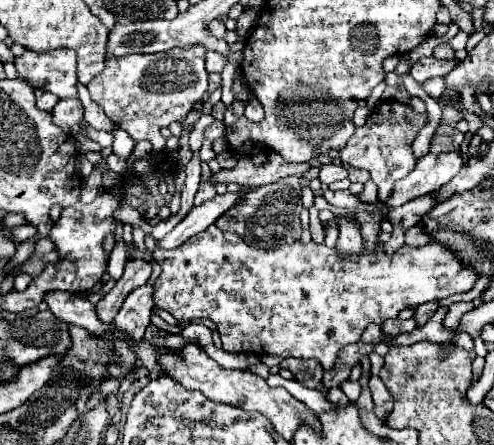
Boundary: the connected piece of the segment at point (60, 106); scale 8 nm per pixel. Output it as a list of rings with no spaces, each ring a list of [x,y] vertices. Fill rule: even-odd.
[[[70,98],[70,100],[60,100],[54,110],[54,124],[58,124],[64,132],[68,134],[78,134],[80,132],[80,122],[84,118],[84,106],[78,98]]]

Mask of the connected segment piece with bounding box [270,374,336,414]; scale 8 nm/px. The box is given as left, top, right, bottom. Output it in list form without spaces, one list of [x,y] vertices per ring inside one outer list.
[[[270,374],[270,386],[282,386],[286,388],[290,394],[294,394],[298,400],[302,400],[306,406],[310,406],[310,410],[314,410],[316,414],[322,412],[332,412],[336,406],[330,404],[318,390],[310,390],[306,386],[302,386],[296,380],[286,380],[280,374]]]

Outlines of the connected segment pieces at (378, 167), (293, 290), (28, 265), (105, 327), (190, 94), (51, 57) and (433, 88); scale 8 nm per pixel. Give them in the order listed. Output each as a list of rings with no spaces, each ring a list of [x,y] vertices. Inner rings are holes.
[[[384,102],[370,114],[364,126],[356,128],[348,144],[340,150],[340,160],[354,168],[368,170],[372,176],[372,182],[378,186],[378,198],[388,200],[394,182],[414,170],[416,158],[412,154],[412,142],[426,122],[428,122],[428,116],[414,112],[412,106],[408,104]]]
[[[210,226],[202,234],[192,236],[186,244],[154,254],[156,262],[162,266],[162,274],[154,282],[154,304],[184,324],[196,318],[210,318],[222,336],[226,352],[316,358],[322,362],[324,370],[330,370],[338,358],[338,350],[350,342],[358,342],[370,322],[382,324],[386,318],[396,318],[398,312],[408,306],[468,292],[478,280],[478,274],[462,264],[456,252],[438,242],[430,242],[422,248],[404,244],[392,256],[386,256],[382,248],[384,244],[378,244],[376,250],[362,248],[360,256],[344,256],[336,248],[318,246],[314,242],[294,242],[274,250],[258,250],[242,242],[238,234]]]
[[[40,238],[38,244],[36,244],[36,250],[34,250],[34,254],[32,254],[32,258],[26,260],[24,266],[18,268],[18,272],[24,270],[24,272],[28,272],[30,276],[38,276],[44,266],[56,264],[56,262],[58,262],[58,254],[56,254],[56,250],[54,250],[54,244],[52,244],[48,238]]]
[[[50,292],[46,294],[46,302],[54,316],[68,324],[76,324],[86,328],[94,336],[104,336],[106,332],[112,332],[112,324],[102,324],[96,314],[96,304],[88,298],[78,298],[70,292]]]
[[[194,46],[190,50],[174,48],[160,54],[130,54],[106,60],[106,68],[88,82],[90,96],[102,106],[112,124],[126,130],[134,142],[148,140],[152,150],[160,150],[166,144],[160,128],[172,122],[184,122],[194,104],[204,98],[208,88],[204,54],[206,48]]]
[[[70,50],[54,52],[26,52],[16,58],[16,68],[22,80],[28,80],[36,88],[50,90],[60,98],[76,94],[76,56]]]
[[[444,78],[426,80],[426,82],[422,84],[422,88],[424,88],[424,92],[426,92],[430,98],[434,98],[438,104],[442,104],[442,90],[446,88],[446,86],[444,86]]]

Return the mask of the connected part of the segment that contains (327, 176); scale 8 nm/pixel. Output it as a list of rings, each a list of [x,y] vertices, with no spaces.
[[[326,164],[326,166],[322,166],[322,170],[320,170],[320,180],[322,180],[322,184],[326,184],[326,186],[330,186],[330,184],[336,182],[336,180],[344,180],[344,178],[348,178],[348,172],[346,172],[346,168],[340,166],[340,164]]]

